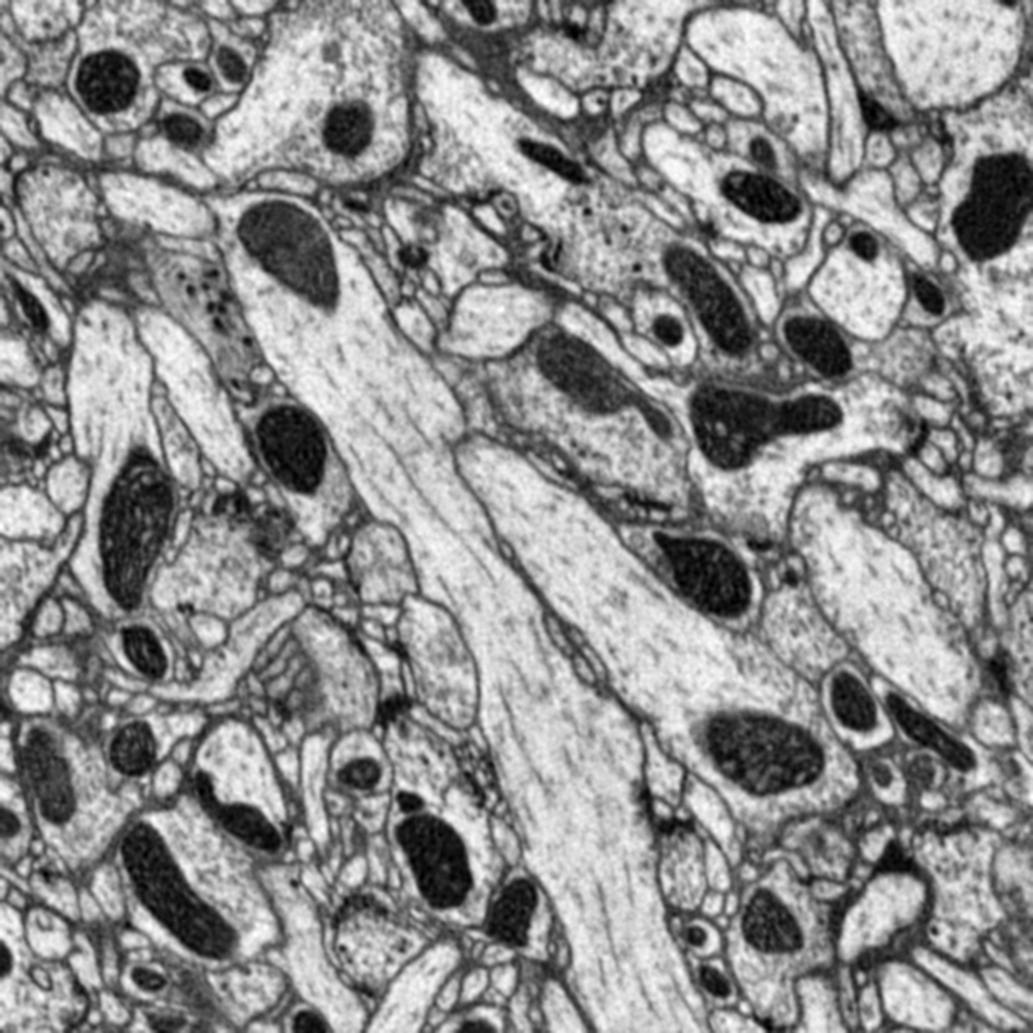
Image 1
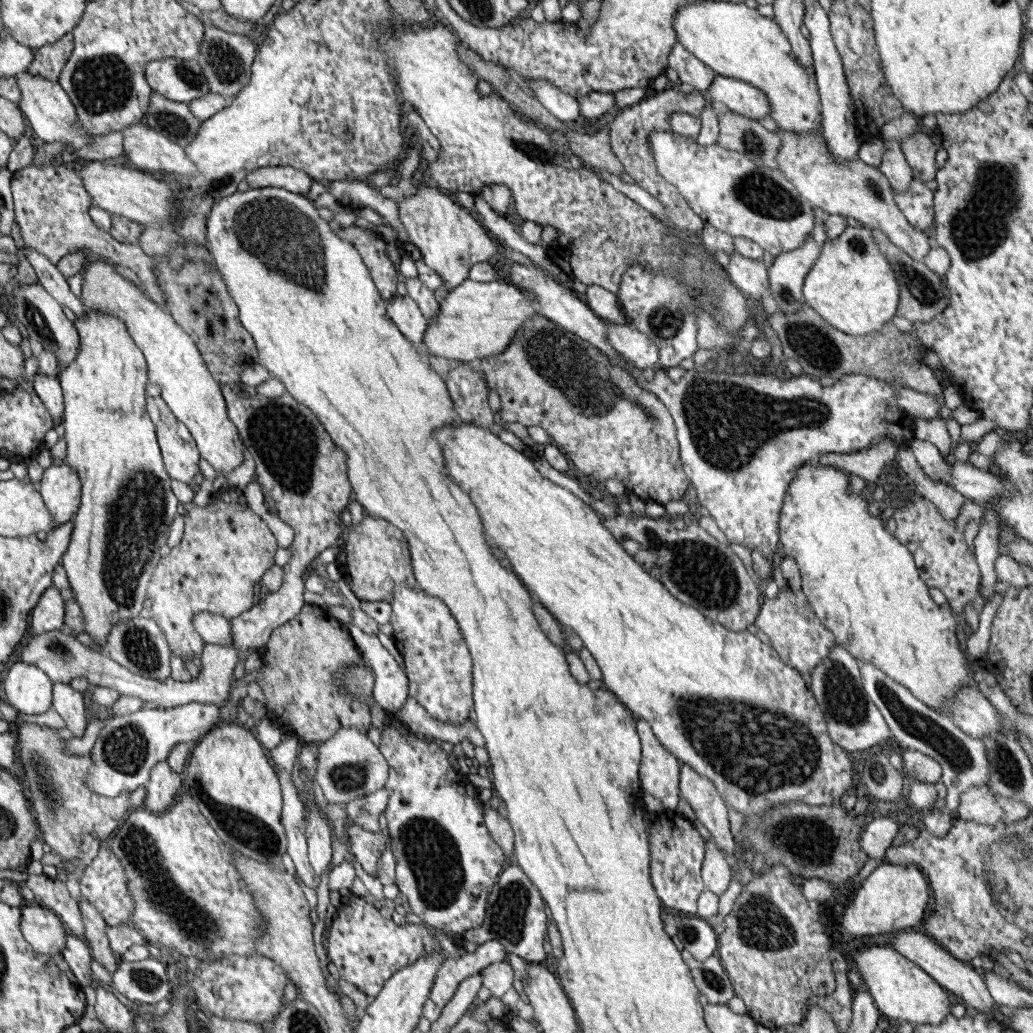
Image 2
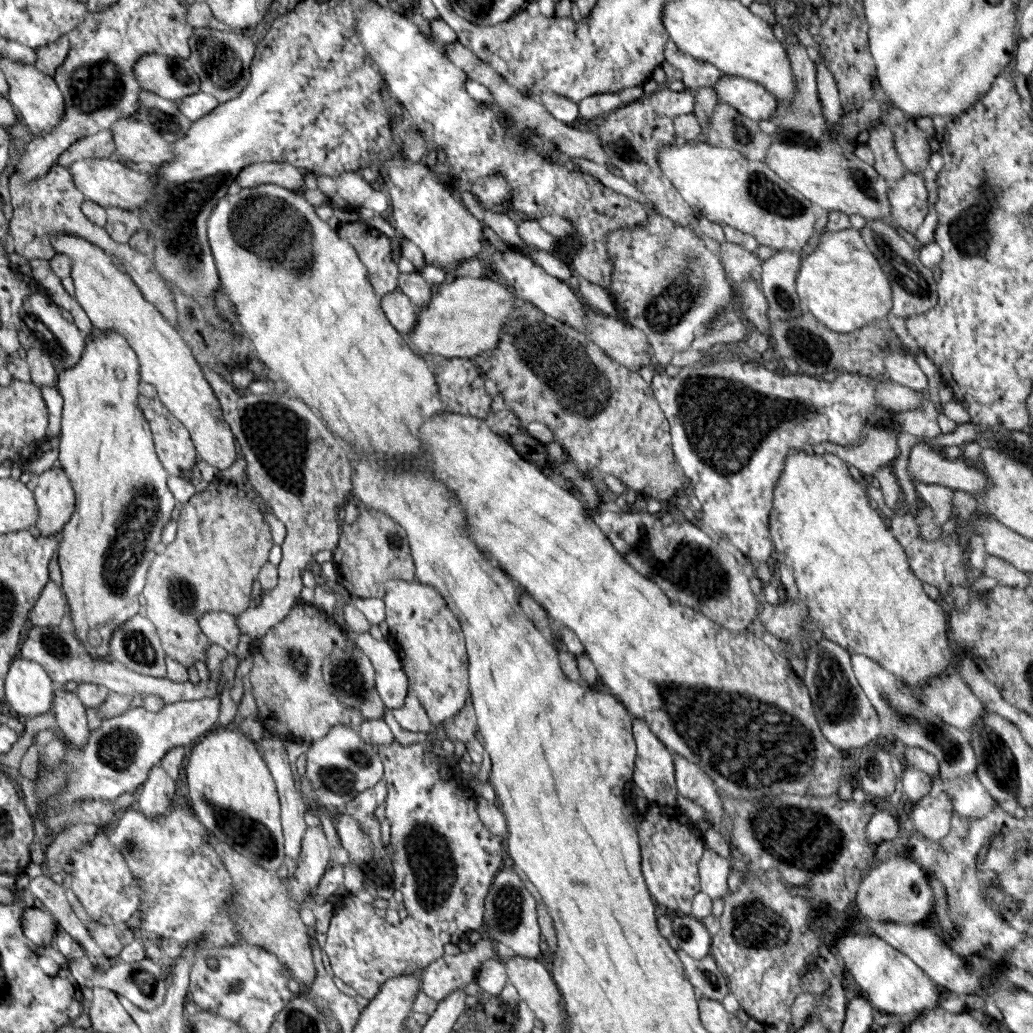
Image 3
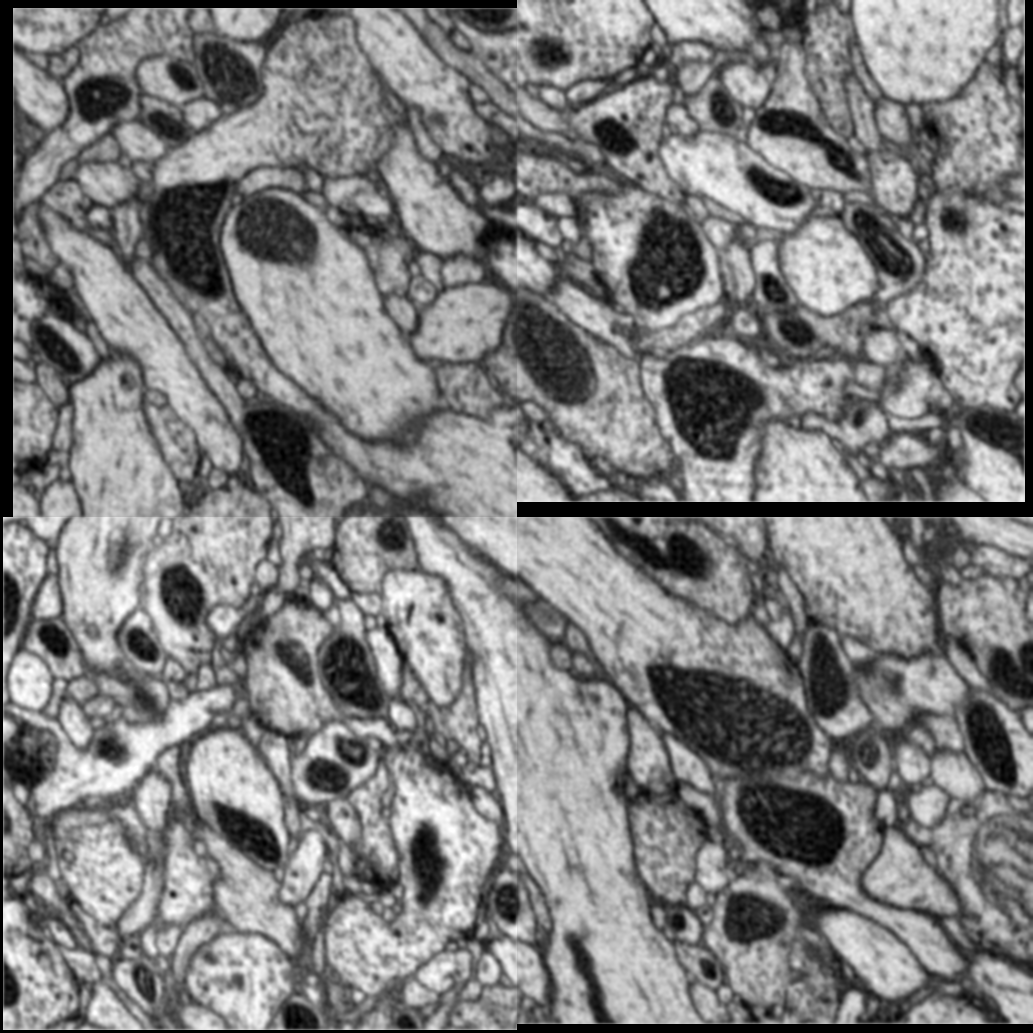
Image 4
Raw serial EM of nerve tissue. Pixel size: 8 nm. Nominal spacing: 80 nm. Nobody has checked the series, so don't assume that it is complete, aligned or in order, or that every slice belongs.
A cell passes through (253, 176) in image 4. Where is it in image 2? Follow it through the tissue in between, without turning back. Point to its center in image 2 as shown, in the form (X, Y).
(296, 181)

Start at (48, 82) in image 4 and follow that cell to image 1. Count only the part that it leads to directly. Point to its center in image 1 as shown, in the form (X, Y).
(61, 122)

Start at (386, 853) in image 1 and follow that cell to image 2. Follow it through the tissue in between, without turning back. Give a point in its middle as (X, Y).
(369, 847)

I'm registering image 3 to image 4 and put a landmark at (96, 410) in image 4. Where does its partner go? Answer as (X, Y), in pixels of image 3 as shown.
(83, 402)

